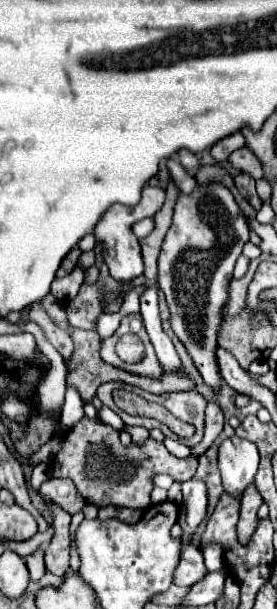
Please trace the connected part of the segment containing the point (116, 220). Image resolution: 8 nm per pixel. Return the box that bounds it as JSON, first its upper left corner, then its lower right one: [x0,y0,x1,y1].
[94,186,166,282]

